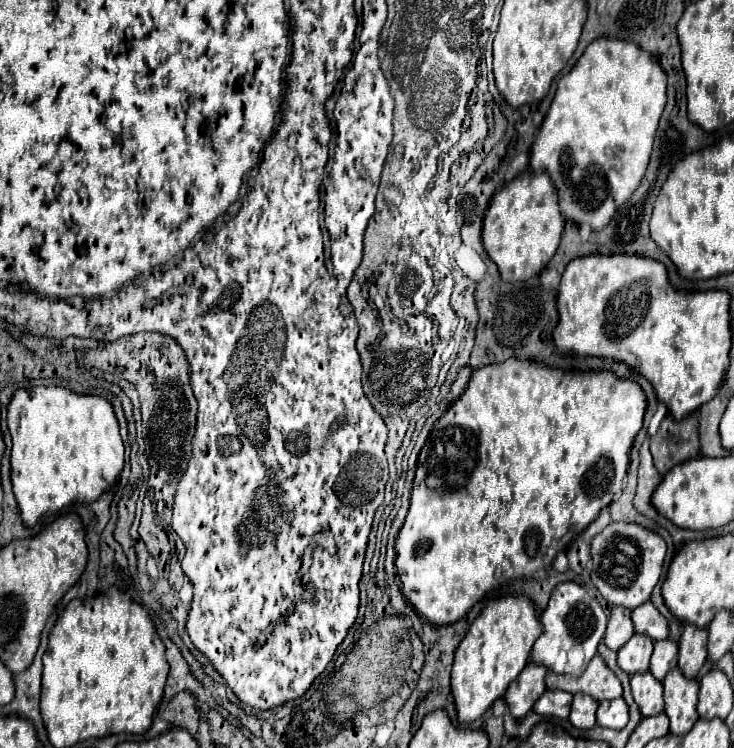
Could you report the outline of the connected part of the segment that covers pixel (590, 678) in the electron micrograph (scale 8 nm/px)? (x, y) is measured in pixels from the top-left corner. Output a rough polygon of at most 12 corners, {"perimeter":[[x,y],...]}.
{"perimeter":[[599,654],[579,678],[547,672],[549,690],[589,694],[597,702],[623,694]]}

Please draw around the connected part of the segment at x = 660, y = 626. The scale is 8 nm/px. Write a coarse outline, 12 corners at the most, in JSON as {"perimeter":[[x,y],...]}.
{"perimeter":[[651,602],[633,610],[635,632],[651,640],[669,636],[667,620]]}

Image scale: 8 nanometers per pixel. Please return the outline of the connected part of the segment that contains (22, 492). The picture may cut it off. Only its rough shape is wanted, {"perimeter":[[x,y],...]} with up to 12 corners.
{"perimeter":[[59,386],[7,408],[23,524],[121,474],[113,406]]}

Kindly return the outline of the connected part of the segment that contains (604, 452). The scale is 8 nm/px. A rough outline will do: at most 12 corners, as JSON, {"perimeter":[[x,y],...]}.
{"perimeter":[[473,370],[417,458],[401,592],[449,626],[621,492],[645,394]]}

